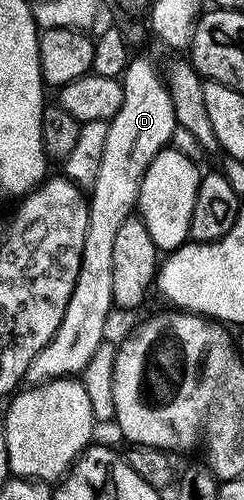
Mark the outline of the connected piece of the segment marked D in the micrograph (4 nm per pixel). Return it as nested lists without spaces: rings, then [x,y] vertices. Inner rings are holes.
[[[135,55],[128,61],[123,73],[123,106],[108,121],[106,142],[103,145],[102,162],[99,165],[99,174],[88,193],[89,217],[87,218],[87,238],[83,238],[83,258],[79,266],[79,278],[75,278],[75,290],[71,290],[71,298],[67,302],[67,310],[63,314],[63,322],[59,330],[39,350],[39,354],[29,363],[29,369],[24,379],[29,382],[44,382],[58,378],[69,378],[74,374],[81,374],[85,367],[93,360],[93,355],[101,348],[101,339],[105,336],[105,323],[109,320],[109,311],[114,311],[115,305],[111,294],[111,261],[115,251],[115,237],[119,226],[127,222],[129,216],[134,215],[137,208],[139,190],[143,182],[143,174],[147,166],[163,149],[170,147],[173,131],[178,127],[175,118],[175,106],[171,102],[169,85],[165,77],[145,56]]]

